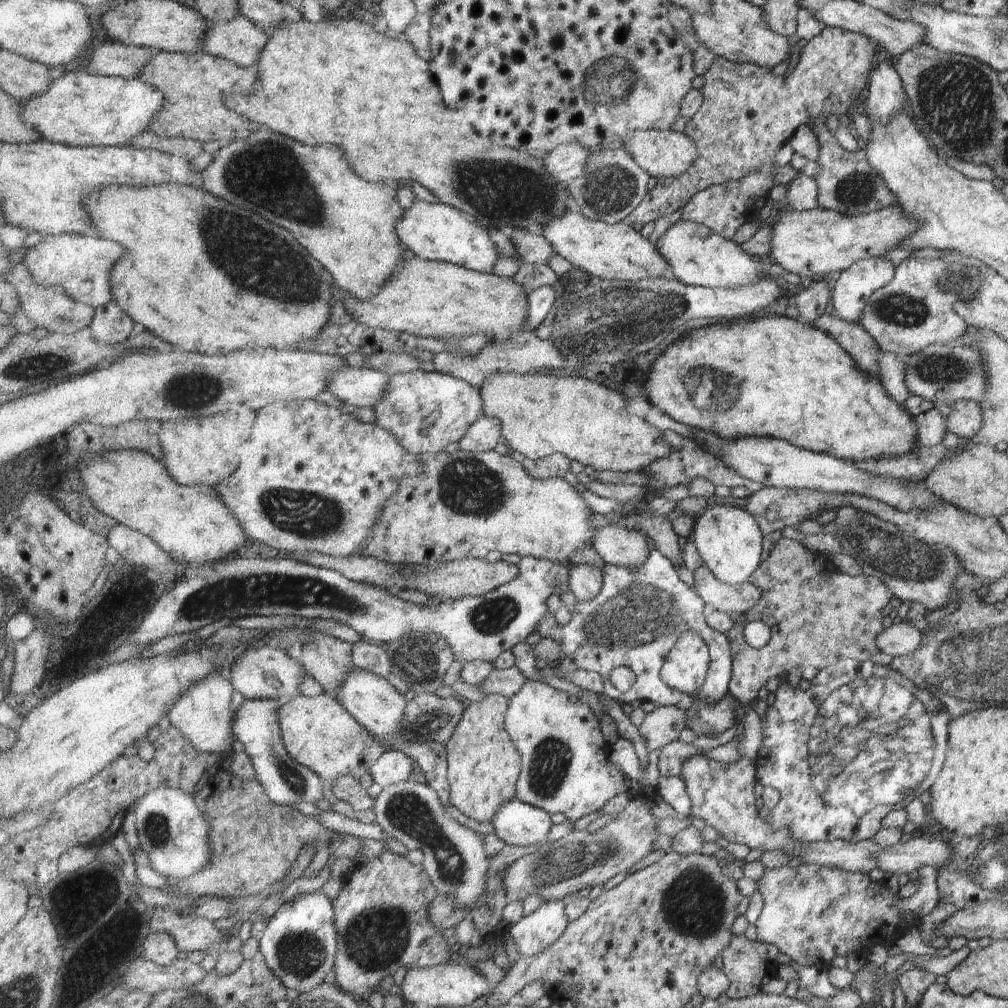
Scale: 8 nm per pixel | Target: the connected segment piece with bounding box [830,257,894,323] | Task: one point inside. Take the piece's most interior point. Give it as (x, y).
(855, 284)

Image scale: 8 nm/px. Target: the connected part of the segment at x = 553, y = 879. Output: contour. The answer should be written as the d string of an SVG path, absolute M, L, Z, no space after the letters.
M633 798L629 806L620 812L615 820L597 832L572 830L568 835L555 842L541 844L536 851L521 857L518 862L512 862L506 867L506 876L502 876L502 881L507 893L507 900L524 903L529 896L539 895L547 901L561 901L575 892L583 890L584 887L592 888L597 884L609 882L615 873L627 875L637 862L641 862L653 850L653 840L658 835L655 832L655 824L658 820L641 800Z

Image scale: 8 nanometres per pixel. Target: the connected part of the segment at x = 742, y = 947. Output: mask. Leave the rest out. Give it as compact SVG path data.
M731 935L731 940L727 943L727 946L721 951L721 964L722 973L727 977L728 987L724 992L727 998L742 999L753 996L754 994L760 993L761 988L769 982L772 978L776 977L778 969L777 956L778 948L773 944L763 943L761 941L750 941L743 935Z

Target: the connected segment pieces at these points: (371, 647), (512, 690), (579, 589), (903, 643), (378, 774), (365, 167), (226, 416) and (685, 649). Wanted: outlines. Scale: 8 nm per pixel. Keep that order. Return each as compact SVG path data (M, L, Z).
M369 640L352 643L352 659L357 669L367 669L376 675L386 678L392 672L392 664L384 645Z
M513 666L509 669L495 669L488 679L478 684L478 687L486 695L497 693L511 699L523 688L527 680L523 671Z
M593 564L570 566L570 590L575 594L576 603L590 601L603 586L603 571Z
M901 620L874 636L874 647L878 652L896 657L910 653L917 648L919 641L920 632Z
M389 750L370 768L374 782L382 788L409 780L413 770L413 759L410 759L403 751Z
M328 15L323 20L313 22L307 19L300 21L283 21L278 24L268 34L266 47L261 51L259 60L256 62L254 70L257 72L260 85L248 91L231 93L224 98L225 106L238 112L241 116L248 118L257 124L265 124L267 128L281 132L285 136L291 136L295 140L301 140L311 146L321 146L321 144L335 144L341 146L347 156L351 168L359 172L359 176L371 182L390 182L391 180L413 180L423 184L427 190L437 196L445 204L453 208L464 211L471 218L475 219L483 227L499 228L510 226L511 228L527 229L536 235L541 235L544 226L553 219L563 216L567 211L577 209L576 202L570 198L565 186L561 184L547 169L543 166L540 159L535 159L528 151L517 150L511 147L502 147L495 144L491 139L481 136L471 122L464 118L462 112L453 110L445 101L437 83L430 71L429 61L419 58L415 54L416 48L409 41L402 41L389 38L383 33L378 33L373 25L359 19L335 19Z
M244 405L229 408L213 416L194 416L165 421L159 433L160 450L163 451L163 456L160 458L180 485L214 487L238 470L240 463L238 448L251 438L257 417L258 411Z
M689 631L667 655L662 679L679 692L695 697L708 669L709 655L705 643Z

